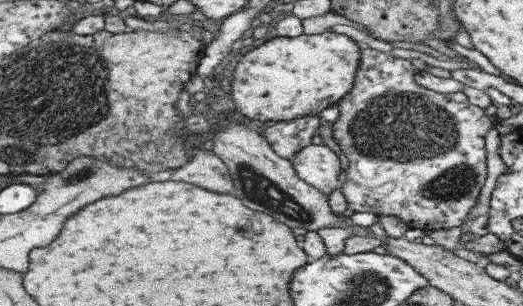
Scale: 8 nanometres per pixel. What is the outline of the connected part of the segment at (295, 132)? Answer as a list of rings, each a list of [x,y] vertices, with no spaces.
[[[310,114],[305,118],[276,122],[265,130],[264,137],[281,158],[292,160],[300,150],[313,144],[313,136],[318,134],[319,126],[319,115]]]

